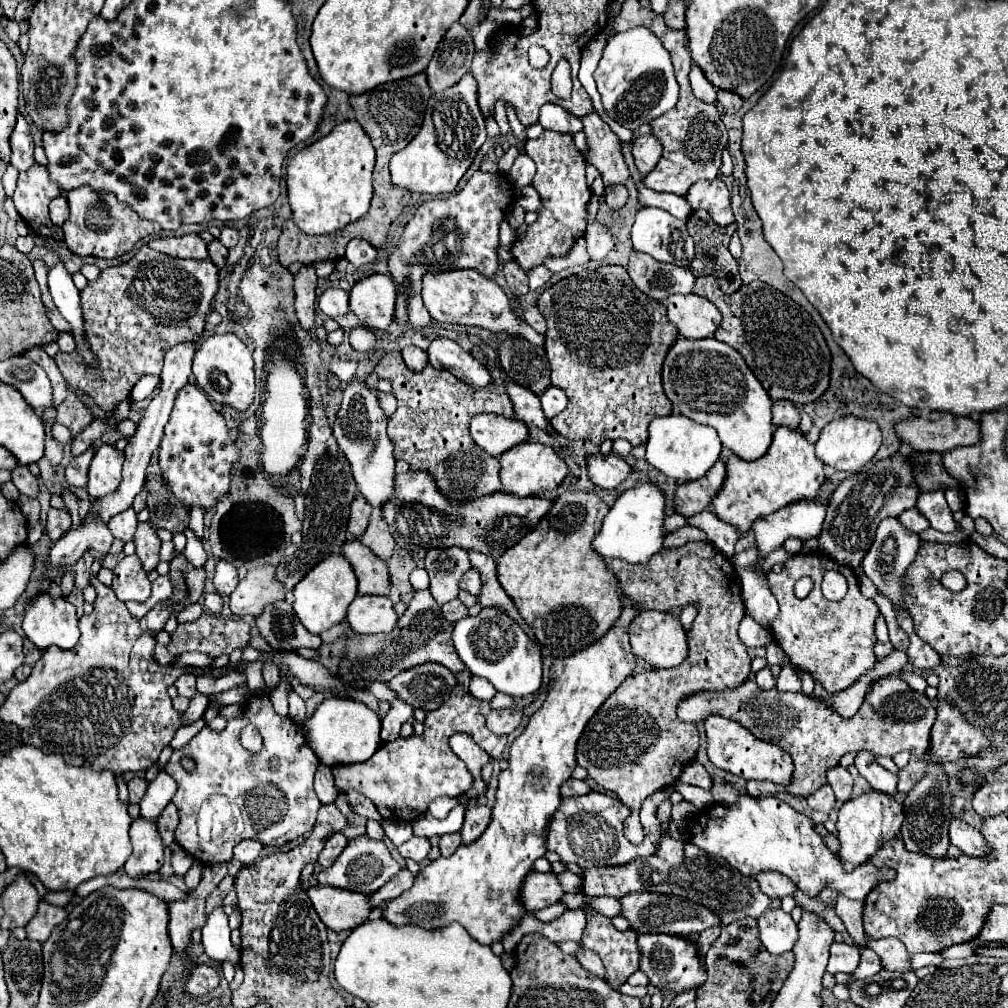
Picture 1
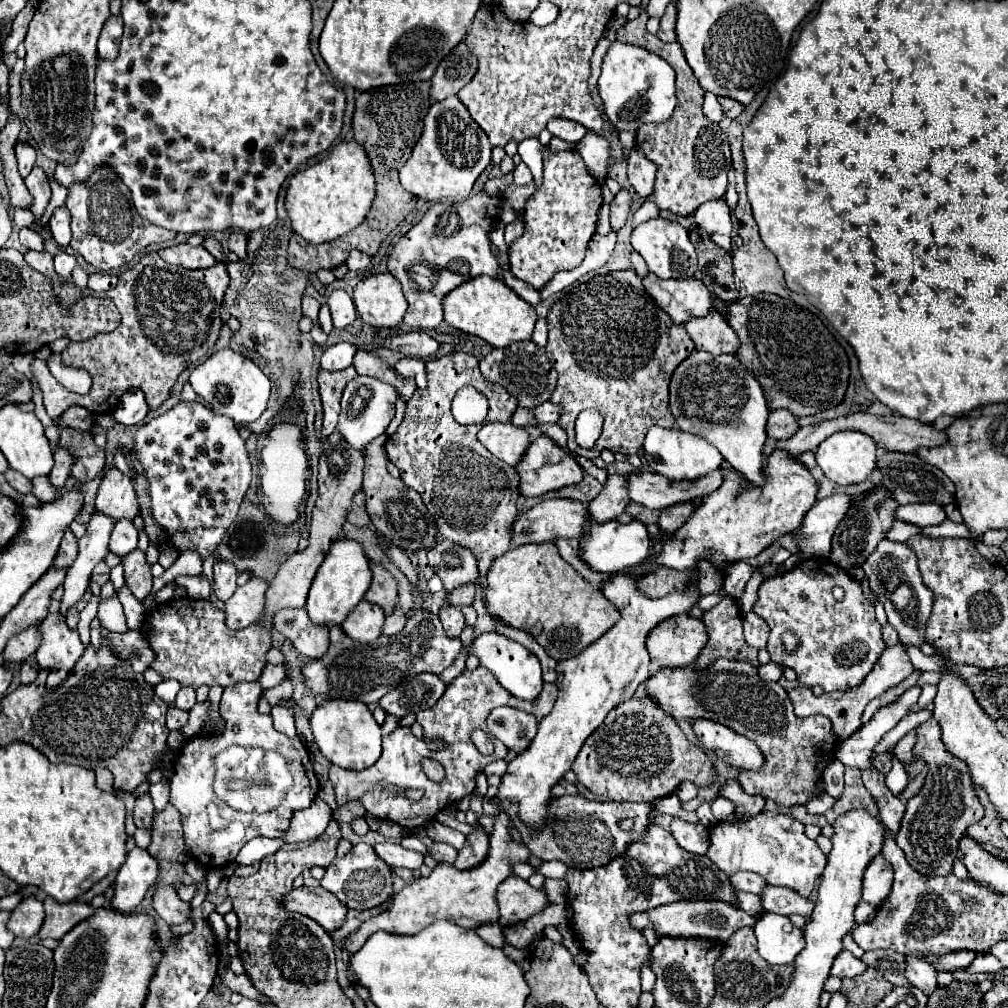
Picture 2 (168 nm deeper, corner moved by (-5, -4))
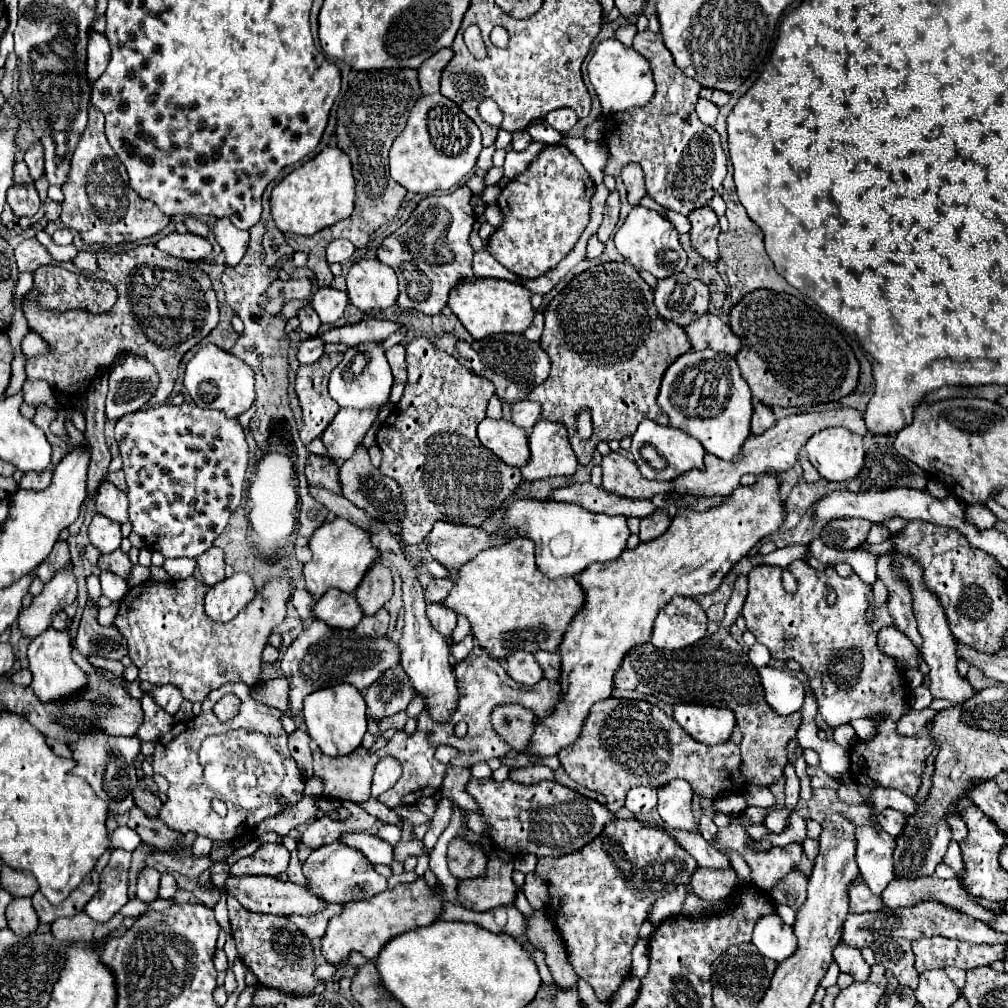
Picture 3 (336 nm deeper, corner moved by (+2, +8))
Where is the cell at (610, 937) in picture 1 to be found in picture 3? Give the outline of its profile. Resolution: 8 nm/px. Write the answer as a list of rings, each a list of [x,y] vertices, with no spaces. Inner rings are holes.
[[[636,819],[610,821],[604,825],[604,833],[600,833],[596,841],[584,845],[584,849],[576,853],[556,859],[538,859],[536,875],[548,885],[550,893],[546,911],[566,943],[570,965],[584,981],[592,985],[600,1001],[608,1001],[618,991],[622,981],[630,975],[630,953],[638,941],[640,925],[646,921],[652,905],[664,897],[664,893],[672,893],[678,885],[688,885],[690,875],[696,869],[696,861],[692,861],[692,857],[684,853],[684,849],[670,835],[656,829],[646,829]]]

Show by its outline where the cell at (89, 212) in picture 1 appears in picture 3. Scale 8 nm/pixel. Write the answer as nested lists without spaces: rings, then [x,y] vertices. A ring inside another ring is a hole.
[[[92,105],[88,107],[88,125],[76,145],[68,183],[62,185],[62,191],[66,199],[62,203],[60,221],[64,227],[78,231],[82,241],[88,245],[110,247],[146,239],[170,223],[168,215],[164,215],[150,201],[140,199],[140,195],[136,195],[128,185],[126,169],[104,135],[104,115]]]

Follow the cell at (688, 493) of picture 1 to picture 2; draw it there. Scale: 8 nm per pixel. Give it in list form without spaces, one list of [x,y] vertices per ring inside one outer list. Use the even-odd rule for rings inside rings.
[[[695,501],[691,505],[671,505],[671,507],[667,507],[659,517],[659,527],[663,531],[669,531],[669,533],[677,531],[687,521],[687,517],[695,511],[695,507],[699,507],[699,505],[695,505]]]

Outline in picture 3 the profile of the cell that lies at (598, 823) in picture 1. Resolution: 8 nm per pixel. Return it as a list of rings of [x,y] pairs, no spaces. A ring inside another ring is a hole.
[[[470,779],[466,791],[478,803],[482,817],[490,825],[486,835],[492,839],[494,849],[506,851],[512,857],[524,853],[532,853],[536,857],[562,857],[574,853],[590,843],[594,837],[598,837],[604,823],[616,819],[614,813],[606,809],[606,805],[582,797],[580,793],[556,781],[522,785],[510,779],[502,783],[494,779]]]

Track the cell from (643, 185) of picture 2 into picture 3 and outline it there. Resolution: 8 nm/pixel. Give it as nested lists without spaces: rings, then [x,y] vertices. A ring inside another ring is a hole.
[[[636,163],[626,165],[626,167],[622,169],[620,179],[624,181],[626,191],[628,191],[628,203],[630,203],[630,205],[638,205],[640,199],[646,195],[646,189],[644,189],[644,177],[642,177],[640,165],[636,165]]]

